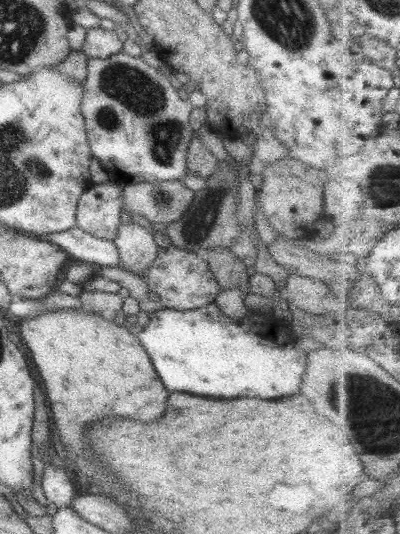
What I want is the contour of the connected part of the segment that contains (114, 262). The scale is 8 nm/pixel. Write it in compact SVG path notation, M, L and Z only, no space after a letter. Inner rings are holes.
M79 226L57 233L45 233L45 235L33 233L31 237L57 245L69 257L80 262L97 264L101 267L121 267L114 241L94 237Z

